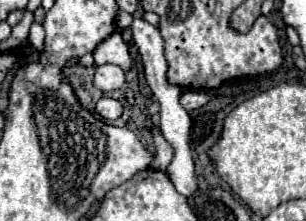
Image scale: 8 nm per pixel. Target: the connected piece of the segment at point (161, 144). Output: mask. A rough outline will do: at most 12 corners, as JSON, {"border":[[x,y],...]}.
{"border":[[158,129],[154,137],[154,159],[150,163],[156,171],[166,171],[174,159],[172,145]]}

